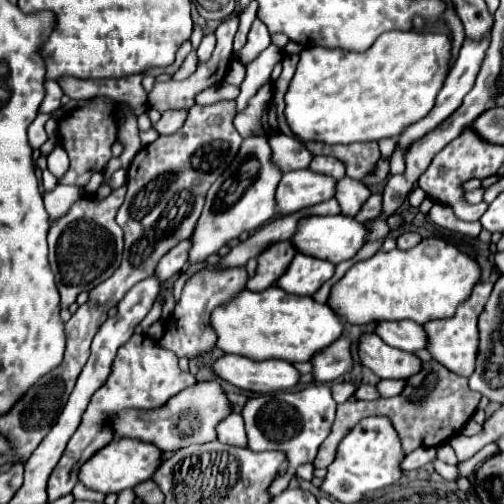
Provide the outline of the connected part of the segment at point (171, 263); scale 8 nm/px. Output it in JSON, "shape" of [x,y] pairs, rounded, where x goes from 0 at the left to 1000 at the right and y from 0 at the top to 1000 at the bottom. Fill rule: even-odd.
{"shape":[[[375,474],[371,478],[355,478],[312,526],[308,546],[319,558],[331,558],[339,546],[347,546],[351,538],[359,538],[371,522],[371,502],[375,502]]]}

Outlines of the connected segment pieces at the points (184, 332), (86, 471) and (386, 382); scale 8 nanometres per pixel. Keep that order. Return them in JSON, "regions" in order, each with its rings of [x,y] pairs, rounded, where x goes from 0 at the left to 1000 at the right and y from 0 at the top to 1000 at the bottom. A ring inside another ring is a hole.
{"regions":[[[[411,526],[407,534],[399,534],[395,542],[387,542],[359,577],[359,593],[347,605],[335,637],[327,637],[327,661],[315,677],[315,685],[323,692],[343,696],[355,712],[371,708],[371,712],[391,712],[395,704],[419,700],[431,677],[431,665],[423,661],[423,653],[415,653],[415,629],[419,617],[431,605],[442,605],[446,597],[462,593],[462,585],[470,585],[478,573],[486,573],[486,558],[490,558],[490,534],[486,530],[462,530],[462,534],[427,534],[423,526]]],[[[224,871],[200,895],[192,895],[173,919],[165,919],[157,935],[157,954],[169,958],[177,970],[200,978],[236,978],[244,970],[260,970],[292,950],[304,946],[312,927],[319,923],[323,895],[312,891],[304,879],[288,879],[276,871]]],[[[756,752],[744,768],[756,788],[780,788],[800,776],[800,764],[804,764],[804,756],[796,756],[796,752]]]]}

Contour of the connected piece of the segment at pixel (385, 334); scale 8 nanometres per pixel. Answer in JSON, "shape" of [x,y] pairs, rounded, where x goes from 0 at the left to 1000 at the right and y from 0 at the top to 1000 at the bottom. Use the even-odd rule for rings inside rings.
{"shape":[[[756,637],[748,641],[744,661],[768,685],[812,700],[847,688],[847,665],[839,657],[839,645],[827,645],[823,637]]]}

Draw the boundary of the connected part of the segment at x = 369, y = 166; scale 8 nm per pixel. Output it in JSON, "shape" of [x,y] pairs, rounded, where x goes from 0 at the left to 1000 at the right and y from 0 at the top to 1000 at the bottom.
{"shape":[[[744,280],[736,284],[708,284],[708,288],[645,288],[645,284],[605,284],[625,308],[661,308],[673,312],[688,327],[688,347],[700,355],[724,355],[732,343],[740,343],[752,308],[752,288]]]}

